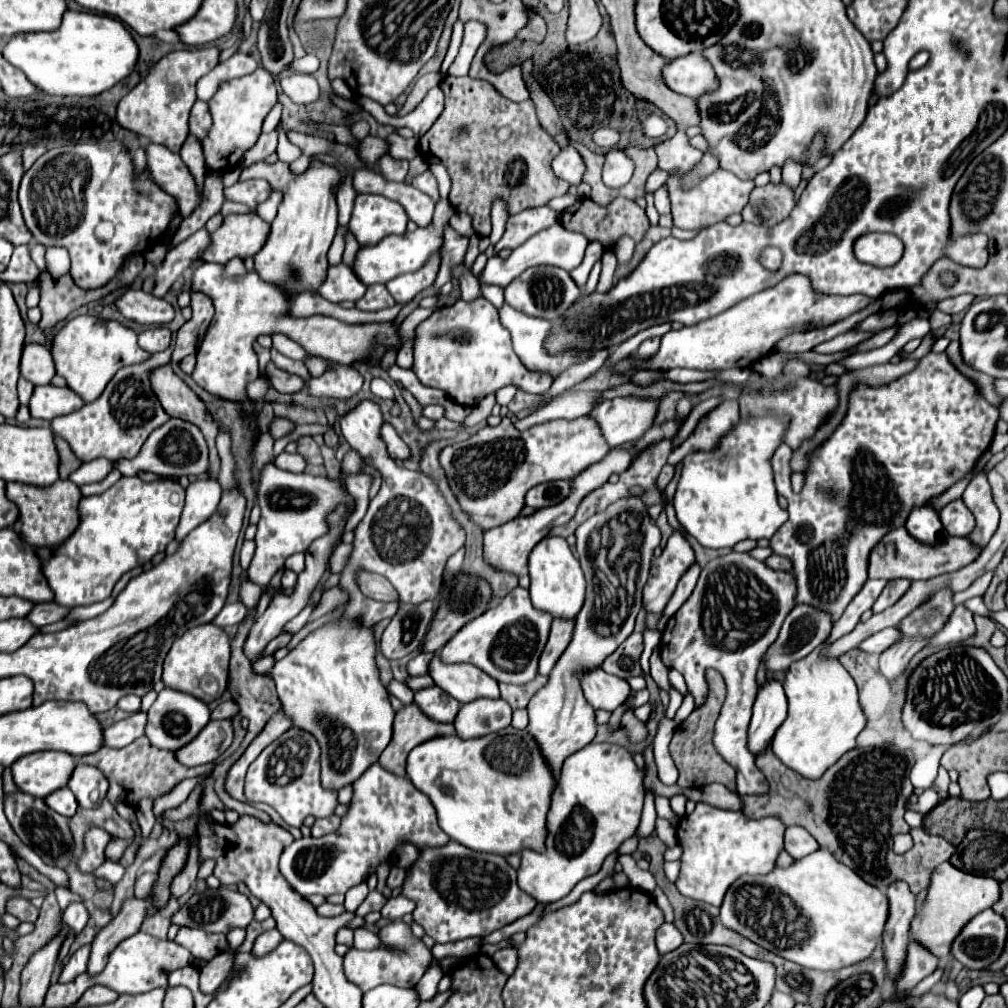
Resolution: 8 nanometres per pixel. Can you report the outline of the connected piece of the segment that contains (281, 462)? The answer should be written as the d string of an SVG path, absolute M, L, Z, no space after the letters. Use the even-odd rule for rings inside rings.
M283 451L275 459L275 465L283 470L302 473L306 467L305 459L298 453Z

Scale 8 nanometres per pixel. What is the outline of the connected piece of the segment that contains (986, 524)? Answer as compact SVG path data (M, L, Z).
M978 472L972 478L972 482L964 490L962 498L964 498L964 504L970 508L970 512L976 518L976 530L980 530L980 538L970 538L970 540L972 540L972 544L984 548L988 544L988 540L992 538L992 534L996 532L998 520L1000 520L1000 512L994 504L992 488L990 488L984 472Z

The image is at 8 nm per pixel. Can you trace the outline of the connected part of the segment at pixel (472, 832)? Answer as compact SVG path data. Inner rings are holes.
M508 726L470 740L462 740L456 734L426 740L426 744L418 744L418 748L410 752L406 760L406 776L422 794L432 800L438 812L440 828L458 844L476 852L490 852L500 856L518 854L526 846L544 852L546 814L550 810L554 778L546 768L538 744L526 730Z

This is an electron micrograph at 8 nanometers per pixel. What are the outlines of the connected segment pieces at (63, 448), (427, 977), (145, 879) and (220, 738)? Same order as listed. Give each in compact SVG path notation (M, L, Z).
M54 434L54 442L56 442L56 450L58 450L58 458L60 458L60 464L58 464L58 474L60 478L68 478L78 466L80 462L76 460L76 456L72 454L70 446L66 444L66 440L62 440L58 434Z
M430 968L426 970L426 974L422 976L422 980L416 984L416 994L418 994L418 1000L420 1002L426 1002L426 1000L432 1000L436 994L438 994L438 982L442 978L442 972L438 968Z
M142 874L142 876L138 876L136 882L134 882L134 894L140 896L140 898L146 898L150 894L150 888L152 888L154 880L156 880L154 874Z
M210 720L206 728L186 744L186 748L178 748L174 756L184 766L200 766L214 762L228 746L232 744L232 722L230 720Z

